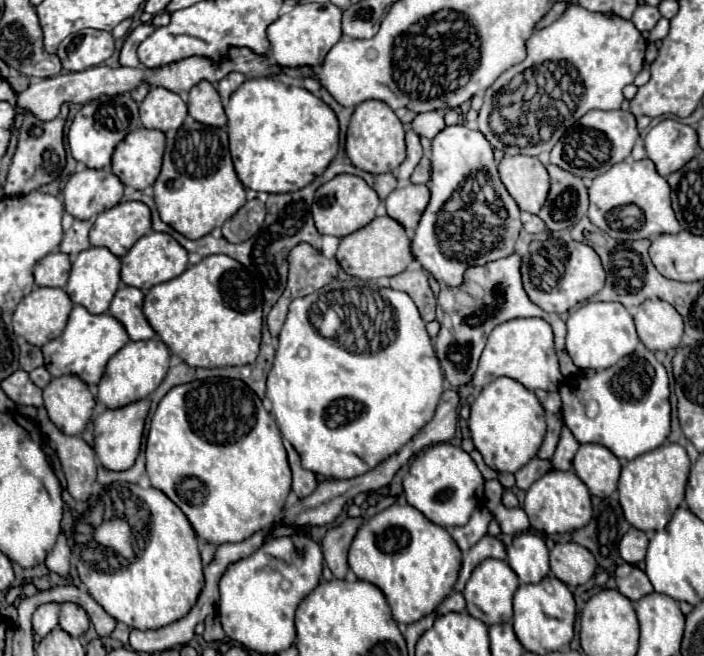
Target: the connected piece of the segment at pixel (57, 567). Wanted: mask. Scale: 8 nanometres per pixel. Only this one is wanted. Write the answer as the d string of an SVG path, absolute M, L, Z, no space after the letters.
M64 531L58 535L58 541L54 545L54 549L48 553L46 557L46 567L52 571L52 573L58 573L58 575L68 575L68 569L70 569L70 547L66 543L66 535Z

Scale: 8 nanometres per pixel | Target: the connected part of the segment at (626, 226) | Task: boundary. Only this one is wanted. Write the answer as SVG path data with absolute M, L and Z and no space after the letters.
M626 159L612 165L606 173L592 179L588 193L588 219L614 239L636 241L680 231L680 223L670 205L670 185L662 175L658 175L650 159Z

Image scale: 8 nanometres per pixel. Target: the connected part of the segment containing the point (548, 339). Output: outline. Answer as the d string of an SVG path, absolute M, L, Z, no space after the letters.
M526 317L526 319L510 319L494 327L494 331L488 335L486 347L478 361L478 371L474 373L474 379L470 379L468 385L484 387L490 381L504 377L504 375L520 381L526 389L532 389L532 391L534 389L546 389L546 391L560 389L564 377L558 369L554 333L548 321L544 321L542 317Z

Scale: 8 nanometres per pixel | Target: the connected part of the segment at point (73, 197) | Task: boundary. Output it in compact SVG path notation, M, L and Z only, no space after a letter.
M110 169L76 171L64 185L64 207L76 219L92 219L120 203L122 181Z

